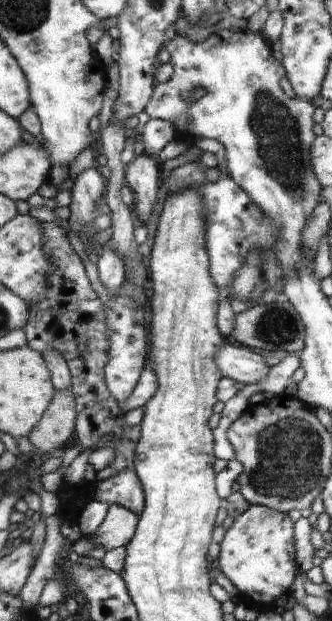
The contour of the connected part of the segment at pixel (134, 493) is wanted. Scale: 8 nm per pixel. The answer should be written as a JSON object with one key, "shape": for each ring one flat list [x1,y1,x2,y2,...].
{"shape":[[122,469,122,473,95,484,92,494,98,502,122,505,138,516,144,509,144,491,135,469]]}

